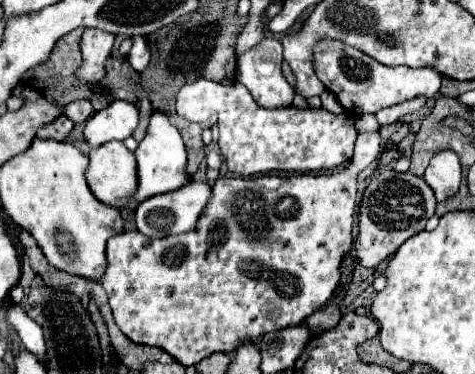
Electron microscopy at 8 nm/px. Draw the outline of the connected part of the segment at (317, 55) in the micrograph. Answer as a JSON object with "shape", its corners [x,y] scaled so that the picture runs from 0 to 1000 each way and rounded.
{"shape":[[[682,104],[661,120],[661,190],[669,211],[686,227],[695,249],[716,270],[733,307],[758,313],[766,302],[792,302],[808,286],[825,286],[872,259],[909,265],[926,243],[931,201],[909,190],[909,179],[859,184],[859,179],[813,179],[792,158],[775,152],[771,142],[712,110],[712,104]]]}

